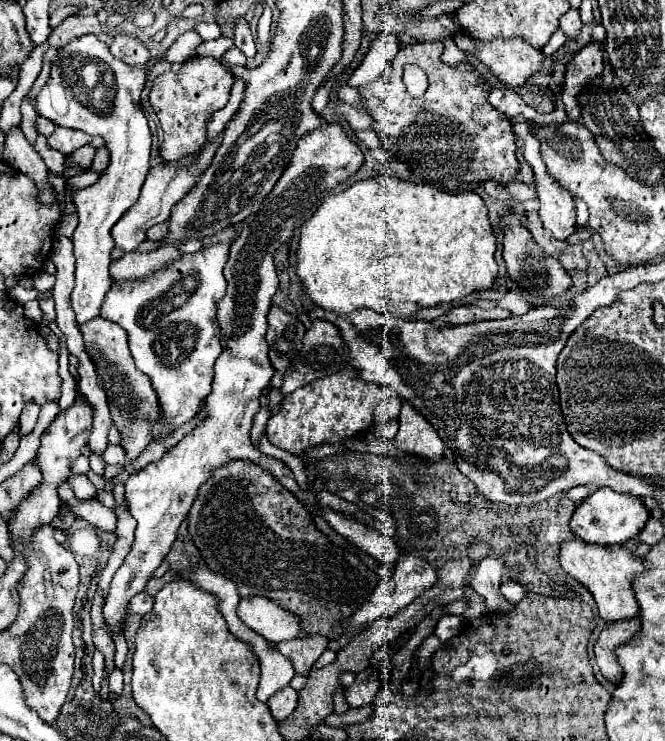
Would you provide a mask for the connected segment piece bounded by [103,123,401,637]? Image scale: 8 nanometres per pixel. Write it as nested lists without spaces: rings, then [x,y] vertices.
[[[329,123],[325,129],[317,129],[315,133],[299,139],[297,149],[293,151],[291,161],[287,163],[287,171],[283,171],[279,183],[275,183],[275,187],[271,189],[271,195],[263,199],[261,209],[257,213],[249,215],[241,223],[241,233],[231,245],[229,261],[223,271],[227,279],[227,293],[223,299],[217,301],[217,323],[221,327],[223,353],[215,361],[215,379],[211,385],[213,389],[205,399],[209,417],[203,423],[199,423],[195,431],[185,435],[173,449],[169,449],[159,461],[149,463],[147,467],[131,473],[125,481],[125,497],[129,503],[129,513],[137,519],[137,529],[131,551],[127,553],[123,565],[117,569],[109,587],[107,603],[103,607],[109,637],[123,633],[127,625],[127,605],[131,597],[143,591],[153,571],[163,563],[173,541],[177,539],[179,525],[187,517],[187,511],[191,509],[197,497],[197,489],[209,479],[213,469],[225,465],[231,459],[249,459],[267,467],[271,475],[279,479],[281,485],[295,493],[295,497],[311,513],[321,515],[333,531],[337,531],[343,539],[347,539],[361,551],[373,555],[381,564],[389,563],[391,571],[394,569],[401,549],[387,535],[363,525],[359,519],[345,517],[343,513],[331,507],[323,507],[317,501],[315,493],[303,491],[297,485],[293,471],[283,461],[265,457],[259,449],[255,449],[255,445],[249,439],[249,429],[253,415],[259,409],[259,399],[263,391],[269,387],[271,377],[275,373],[267,355],[269,347],[263,339],[267,333],[267,311],[271,307],[271,297],[279,287],[279,279],[273,265],[273,253],[293,237],[295,223],[301,221],[305,213],[315,206],[321,193],[337,187],[341,181],[353,175],[361,167],[361,163],[361,149],[345,135],[345,131],[337,123]]]

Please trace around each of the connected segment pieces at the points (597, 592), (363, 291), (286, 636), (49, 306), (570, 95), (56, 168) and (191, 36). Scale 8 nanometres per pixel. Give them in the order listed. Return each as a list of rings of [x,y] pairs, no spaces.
[[[573,539],[561,547],[559,561],[567,575],[581,581],[593,593],[593,599],[599,607],[599,615],[607,623],[633,619],[639,615],[639,603],[635,599],[635,591],[631,585],[633,585],[635,577],[639,577],[645,571],[645,567],[643,567],[641,559],[635,557],[629,549],[623,549],[621,545],[603,547],[603,545],[595,545],[595,543],[585,543],[581,539]]]
[[[379,175],[375,179],[365,179],[365,181],[355,181],[349,189],[337,193],[337,195],[327,195],[325,203],[315,211],[315,215],[301,227],[301,239],[299,239],[299,251],[297,251],[297,275],[303,281],[303,287],[311,301],[325,311],[333,311],[337,315],[353,313],[357,309],[373,309],[381,313],[391,313],[399,317],[409,317],[421,307],[437,307],[441,303],[453,303],[463,299],[465,295],[473,291],[485,291],[491,289],[497,277],[497,263],[495,263],[495,233],[491,229],[489,217],[487,217],[487,207],[483,199],[477,193],[468,191],[451,195],[445,191],[439,191],[435,187],[427,184],[409,183],[403,179],[395,179],[389,175]]]
[[[241,599],[239,617],[249,629],[263,635],[267,641],[281,643],[299,637],[299,621],[295,619],[295,615],[283,611],[283,607],[271,603],[271,599]]]
[[[52,297],[44,298],[39,301],[40,307],[44,312],[44,318],[41,322],[41,326],[48,327],[49,323],[55,321],[55,303]]]
[[[591,41],[573,59],[567,63],[565,85],[563,85],[563,103],[569,117],[579,117],[579,103],[575,103],[575,95],[579,95],[579,87],[587,83],[587,79],[599,75],[603,71],[603,45]]]
[[[41,135],[37,137],[35,149],[37,149],[37,153],[43,157],[43,161],[47,163],[49,173],[61,177],[61,175],[63,175],[63,169],[65,169],[65,155],[59,153],[59,151],[55,151],[55,149],[51,149],[51,147],[47,145],[47,139],[41,137]]]
[[[187,31],[173,41],[173,45],[161,55],[161,59],[167,63],[185,63],[187,59],[195,57],[195,47],[199,43],[201,43],[201,37],[195,31]]]

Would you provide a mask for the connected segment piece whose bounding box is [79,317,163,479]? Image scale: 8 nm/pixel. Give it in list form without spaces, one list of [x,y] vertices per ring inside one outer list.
[[[95,317],[95,319],[79,325],[79,331],[81,331],[83,341],[85,341],[85,353],[91,357],[91,361],[95,363],[97,375],[101,377],[103,389],[107,393],[107,405],[111,409],[113,425],[119,429],[119,435],[121,435],[119,445],[125,451],[125,461],[115,463],[115,465],[107,465],[107,469],[103,473],[105,479],[113,479],[129,463],[133,463],[139,457],[139,453],[153,441],[149,425],[163,423],[161,407],[157,401],[157,393],[151,385],[151,379],[135,367],[135,361],[133,361],[129,345],[127,345],[127,335],[119,325],[105,321],[101,317]]]

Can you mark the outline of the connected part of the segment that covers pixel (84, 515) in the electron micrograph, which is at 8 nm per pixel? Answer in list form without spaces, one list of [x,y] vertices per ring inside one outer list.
[[[67,479],[57,487],[57,493],[59,493],[61,503],[67,503],[77,517],[81,517],[81,519],[85,519],[85,521],[89,521],[93,525],[101,525],[101,531],[115,531],[117,517],[115,517],[113,509],[105,507],[97,499],[93,499],[93,501],[81,501],[81,499],[77,499],[73,495]]]

